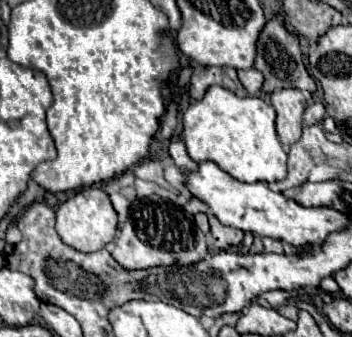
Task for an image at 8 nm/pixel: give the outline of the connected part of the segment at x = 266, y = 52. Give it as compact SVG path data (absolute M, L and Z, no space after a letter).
M272 18L264 24L264 28L260 30L256 46L258 46L258 52L256 52L254 68L264 74L262 92L272 94L274 90L280 90L280 88L300 88L300 90L308 90L308 92L316 90L316 82L308 76L306 66L302 62L298 36L294 32L290 32L280 20Z

